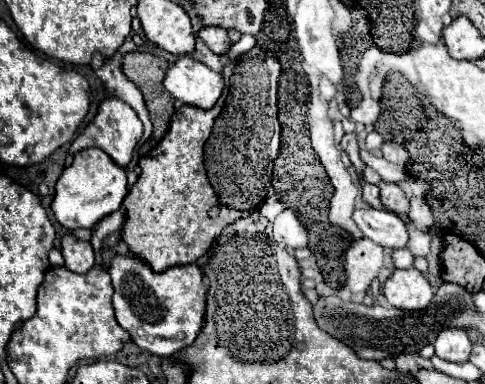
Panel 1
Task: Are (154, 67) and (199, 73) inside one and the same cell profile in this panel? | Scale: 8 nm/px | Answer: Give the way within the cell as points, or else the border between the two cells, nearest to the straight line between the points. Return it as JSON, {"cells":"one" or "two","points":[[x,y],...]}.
{"cells":"two","points":[[170,64],[163,85],[177,103]]}

